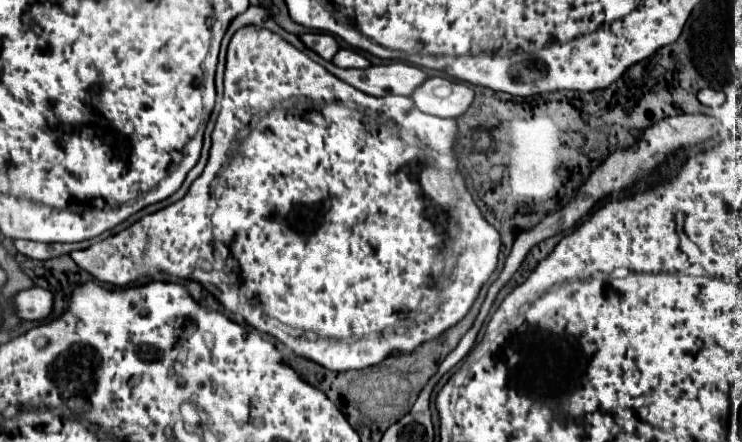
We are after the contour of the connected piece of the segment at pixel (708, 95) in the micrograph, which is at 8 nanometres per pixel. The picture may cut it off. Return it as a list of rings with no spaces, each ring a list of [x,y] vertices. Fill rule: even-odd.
[[[705,88],[705,90],[699,90],[699,102],[705,104],[705,106],[721,106],[725,102],[725,92],[719,92],[719,90],[713,90],[713,88]]]

